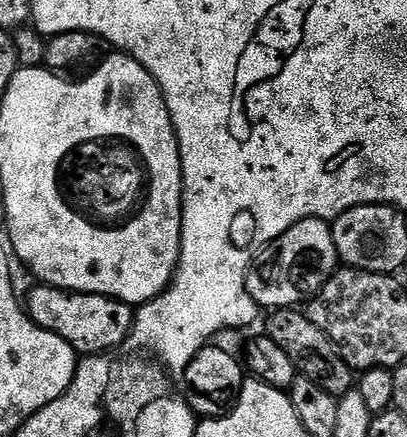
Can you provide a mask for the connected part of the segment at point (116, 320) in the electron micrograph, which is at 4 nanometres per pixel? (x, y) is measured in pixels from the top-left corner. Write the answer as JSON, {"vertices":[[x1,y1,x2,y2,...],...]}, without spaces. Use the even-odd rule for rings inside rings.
{"vertices":[[37,283,36,289,26,300,26,311,33,322,58,334,81,357,98,356,101,352,111,352,132,332,133,305,123,304,110,296,99,296,89,292,67,292,61,288,52,288,49,284]]}

